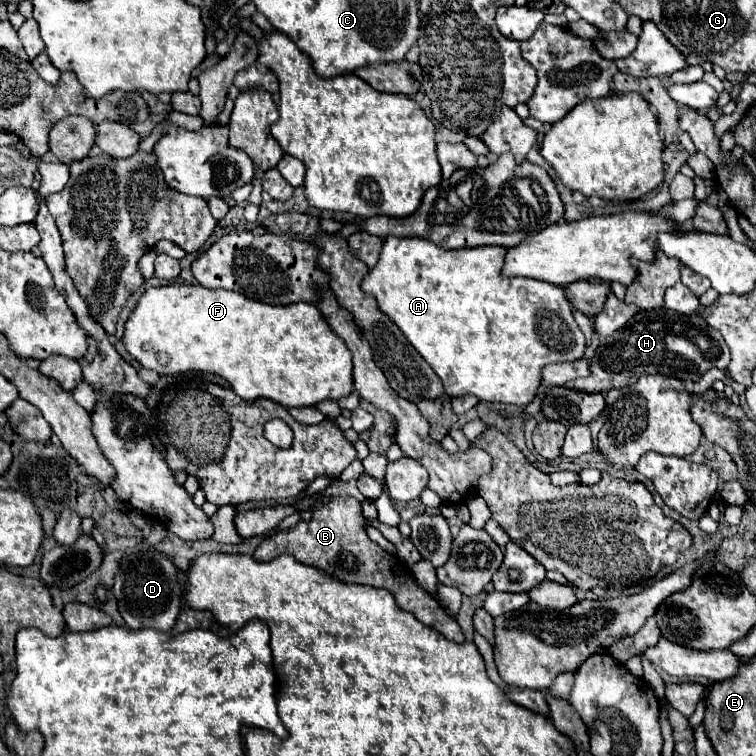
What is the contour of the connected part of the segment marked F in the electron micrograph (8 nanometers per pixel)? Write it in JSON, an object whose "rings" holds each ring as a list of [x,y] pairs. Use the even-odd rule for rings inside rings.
{"rings":[[[170,283],[170,285],[162,285],[162,287],[150,287],[142,299],[138,301],[134,313],[130,315],[130,319],[126,321],[126,333],[124,333],[124,345],[130,351],[132,357],[136,357],[140,361],[142,367],[146,369],[154,369],[160,375],[178,375],[178,373],[188,373],[188,371],[208,371],[208,373],[216,373],[220,377],[224,377],[234,393],[246,401],[258,399],[258,397],[266,397],[272,399],[276,403],[280,403],[282,407],[312,407],[324,399],[342,399],[348,397],[354,391],[354,377],[352,377],[352,353],[346,347],[346,343],[328,327],[328,323],[324,321],[324,317],[320,315],[320,311],[314,305],[308,303],[296,303],[296,305],[268,305],[268,303],[260,303],[260,301],[252,301],[240,293],[234,291],[226,291],[226,289],[206,289],[202,285],[178,285],[178,283]]]}

